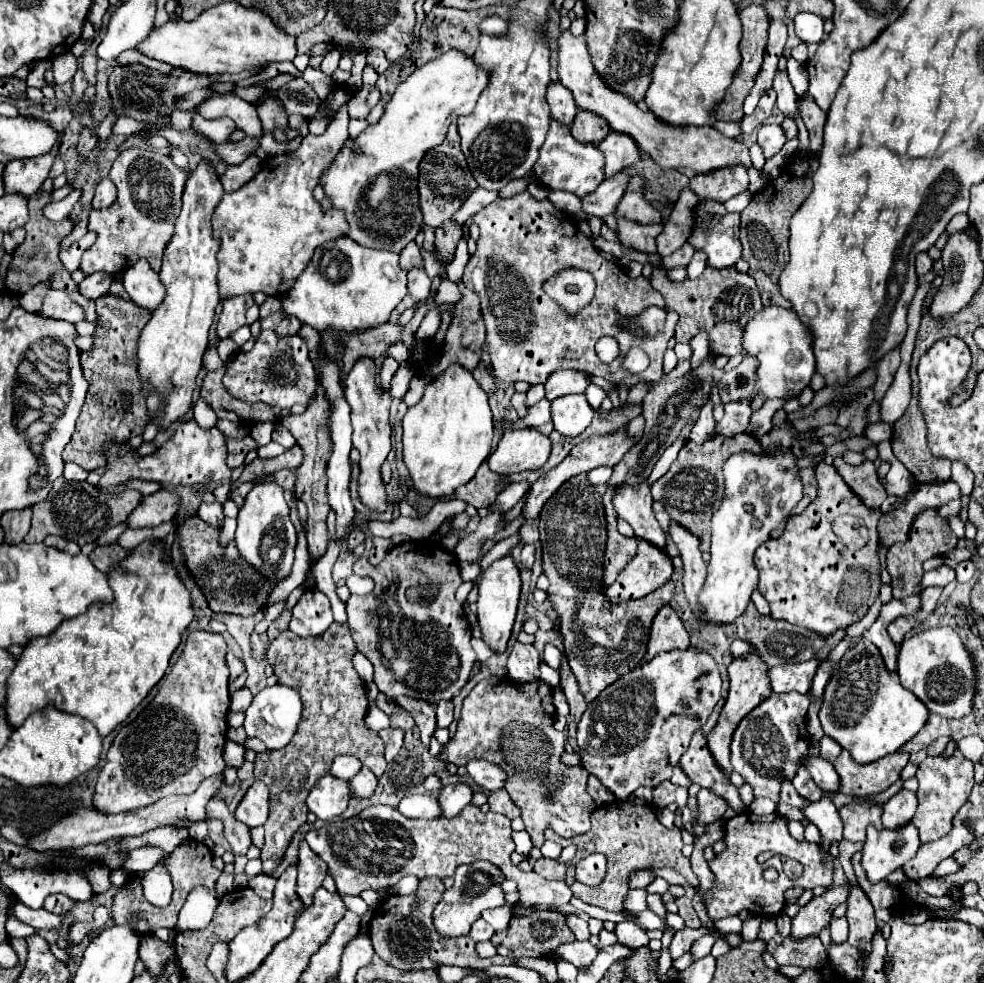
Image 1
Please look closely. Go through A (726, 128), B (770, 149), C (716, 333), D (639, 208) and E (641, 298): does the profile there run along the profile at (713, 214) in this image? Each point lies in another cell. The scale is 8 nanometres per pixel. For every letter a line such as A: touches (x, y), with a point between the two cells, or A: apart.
A: apart
B: apart
C: touches (720, 267)
D: apart
E: apart

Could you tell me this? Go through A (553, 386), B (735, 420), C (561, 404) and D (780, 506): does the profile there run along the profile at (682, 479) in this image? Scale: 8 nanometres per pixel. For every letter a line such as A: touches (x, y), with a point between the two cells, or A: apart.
A: apart
B: touches (730, 435)
C: apart
D: touches (723, 490)

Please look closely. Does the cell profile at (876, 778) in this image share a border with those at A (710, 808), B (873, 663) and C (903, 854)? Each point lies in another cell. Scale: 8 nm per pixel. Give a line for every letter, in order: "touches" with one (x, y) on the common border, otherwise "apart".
A: apart
B: touches (869, 762)
C: apart

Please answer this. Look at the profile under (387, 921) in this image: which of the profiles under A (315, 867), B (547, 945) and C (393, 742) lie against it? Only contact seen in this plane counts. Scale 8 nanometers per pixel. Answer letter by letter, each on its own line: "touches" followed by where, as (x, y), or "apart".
A: apart
B: touches (505, 956)
C: apart

